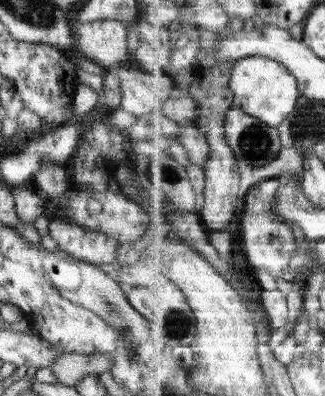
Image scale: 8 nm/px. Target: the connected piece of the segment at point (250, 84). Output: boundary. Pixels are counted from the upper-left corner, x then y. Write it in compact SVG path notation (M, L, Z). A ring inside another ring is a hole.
M248 56L235 62L231 74L231 87L236 91L239 105L252 114L281 127L285 120L297 110L303 92L297 74L280 60L268 56Z

